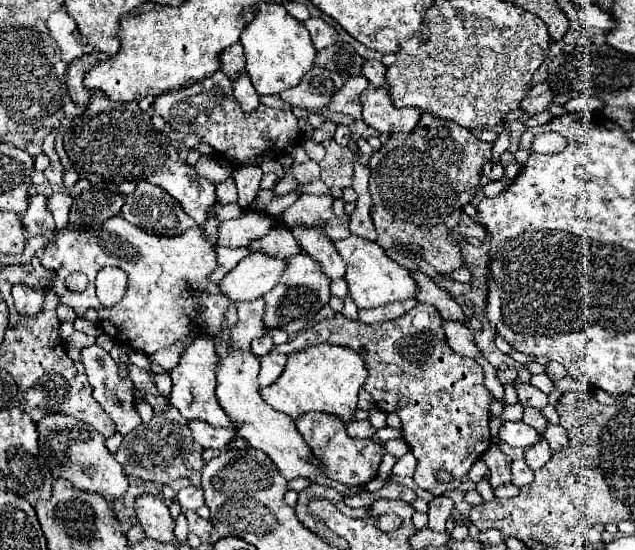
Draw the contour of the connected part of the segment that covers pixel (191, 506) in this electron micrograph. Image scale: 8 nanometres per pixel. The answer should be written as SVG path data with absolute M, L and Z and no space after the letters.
M185 487L177 493L177 499L181 503L183 509L189 509L189 511L197 511L205 501L203 501L203 489L197 489L197 487Z

